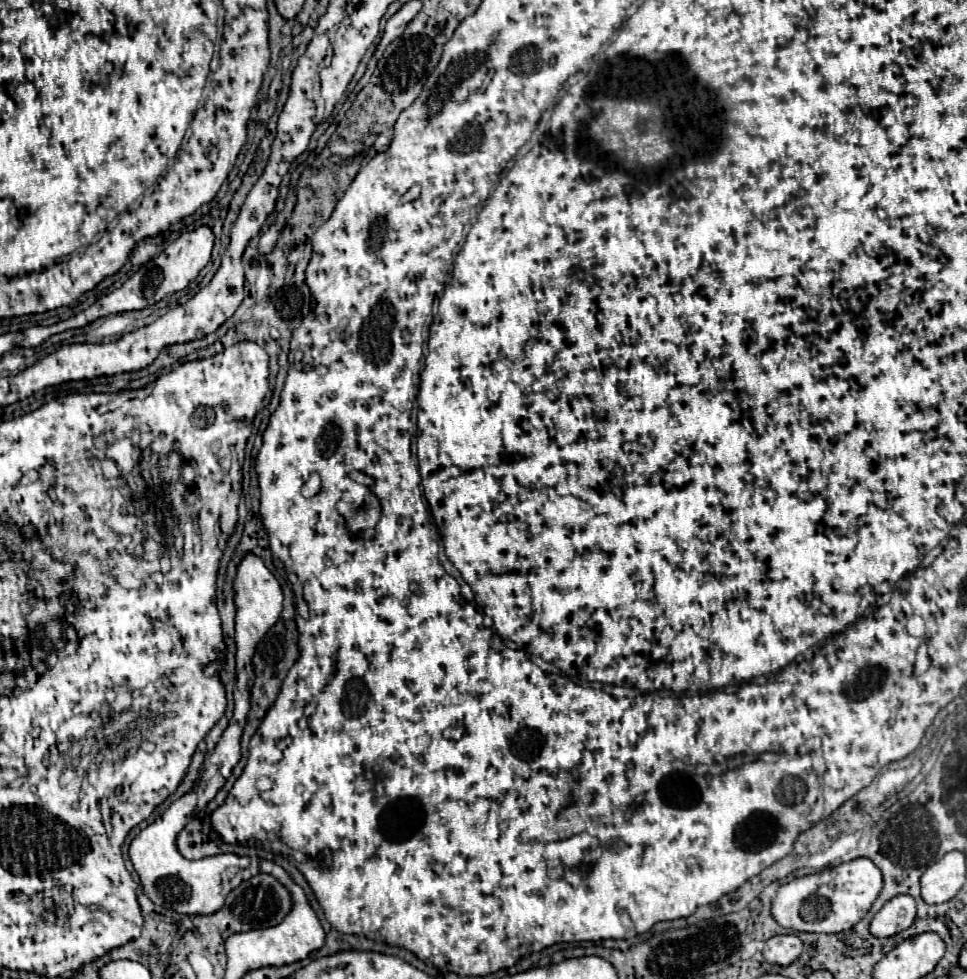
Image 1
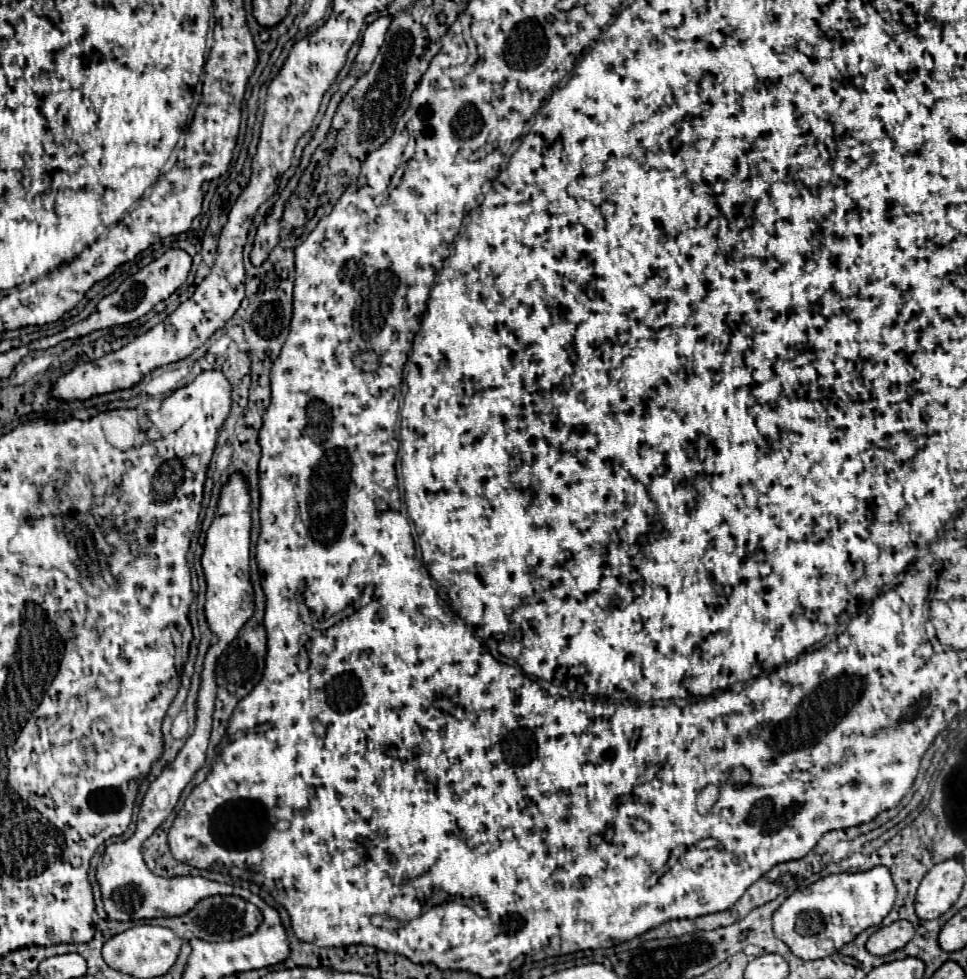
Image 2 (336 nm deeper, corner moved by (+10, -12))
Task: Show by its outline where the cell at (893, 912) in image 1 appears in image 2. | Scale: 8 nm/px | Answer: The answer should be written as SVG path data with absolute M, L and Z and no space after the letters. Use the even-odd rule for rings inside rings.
M895 921L887 927L877 929L867 939L867 951L871 955L887 955L891 951L901 949L913 937L913 925L909 921Z

